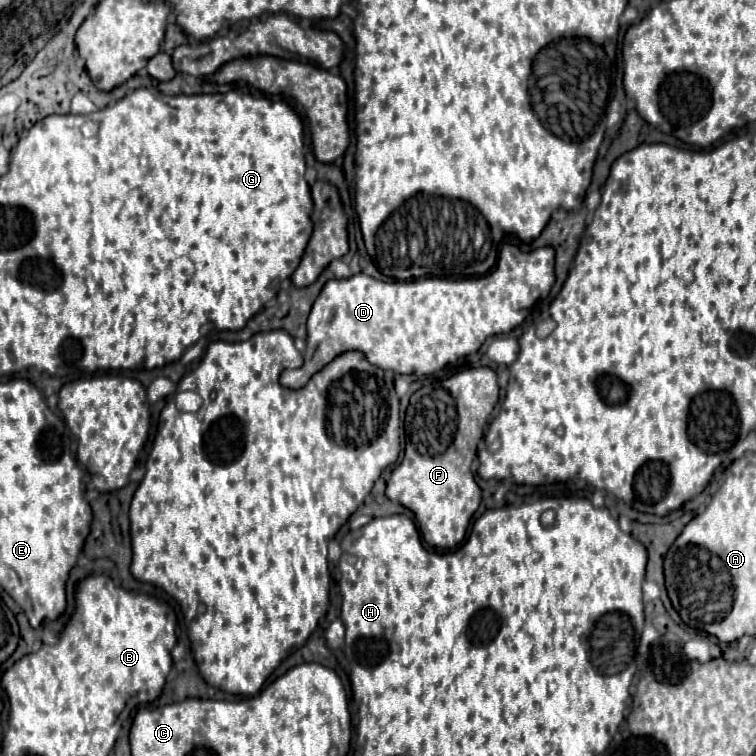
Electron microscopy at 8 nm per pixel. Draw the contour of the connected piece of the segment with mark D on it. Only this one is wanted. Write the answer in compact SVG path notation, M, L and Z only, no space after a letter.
M503 244L503 246L501 246L501 252L499 252L497 266L495 266L489 274L479 276L479 278L469 278L469 280L445 280L445 278L427 278L426 276L411 280L392 280L388 282L367 276L367 274L353 274L351 278L343 278L343 280L335 280L335 278L333 278L333 280L329 280L329 282L323 286L321 294L317 296L317 300L315 300L315 304L313 304L313 308L311 308L311 314L309 314L309 320L307 320L307 348L305 348L305 362L303 362L303 366L297 368L297 370L283 370L281 376L279 376L279 380L281 380L281 384L283 384L285 388L293 388L293 390L303 388L315 372L319 372L319 370L321 370L325 364L329 364L335 356L339 356L339 354L343 354L343 352L347 352L347 350L359 350L359 352L363 352L363 354L367 356L367 360L369 360L371 364L375 364L377 368L393 370L393 372L397 372L397 374L419 374L419 376L423 376L423 374L433 374L433 372L441 370L443 366L455 364L459 358L465 358L465 356L477 352L479 346L481 346L491 334L507 334L507 332L511 332L515 326L519 326L519 324L529 316L529 306L533 308L533 304L535 304L537 300L541 300L541 298L545 298L545 296L549 294L549 290L551 290L551 286L553 286L553 282L555 282L553 262L555 262L555 250L553 250L551 246L537 248L537 250L531 250L531 252L521 252L515 244Z

